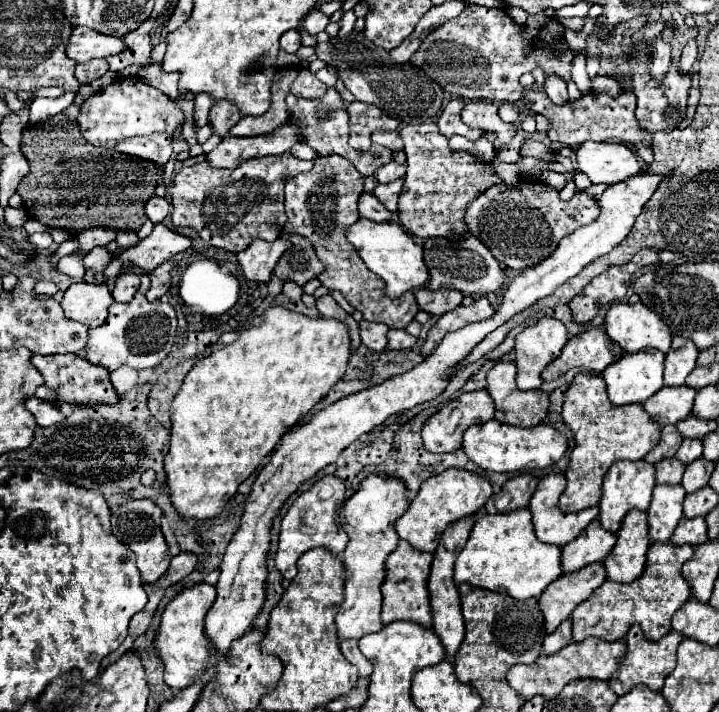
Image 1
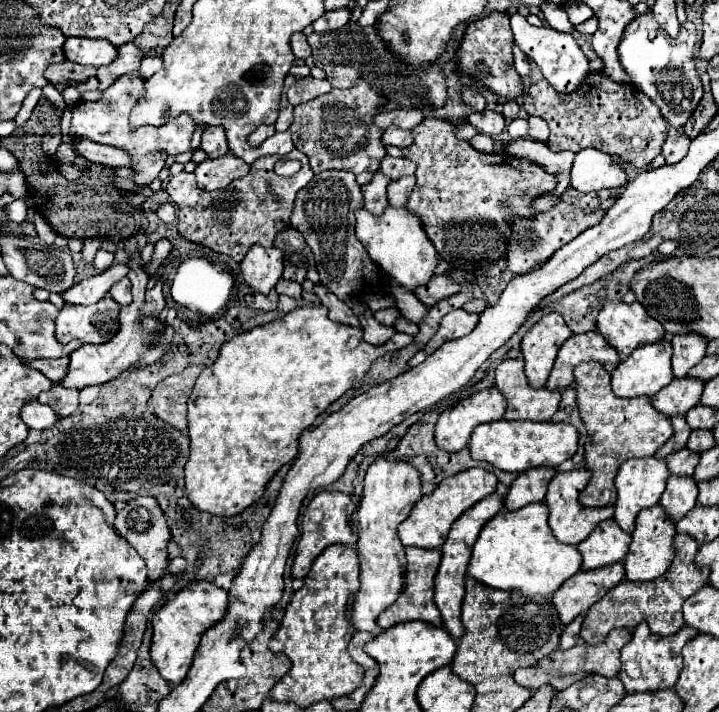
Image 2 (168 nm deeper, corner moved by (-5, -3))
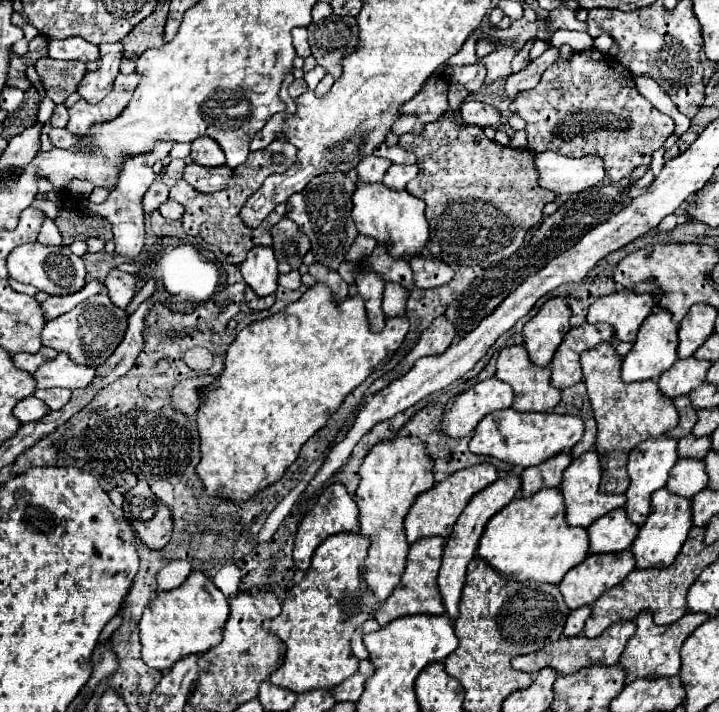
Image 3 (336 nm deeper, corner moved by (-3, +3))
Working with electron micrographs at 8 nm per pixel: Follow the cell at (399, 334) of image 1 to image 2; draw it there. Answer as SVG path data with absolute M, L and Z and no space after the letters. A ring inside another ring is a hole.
M317 305L317 307L299 307L299 309L293 309L289 311L285 317L273 321L273 323L267 323L267 325L259 325L251 331L245 331L240 333L237 337L233 337L231 341L227 341L221 351L219 351L219 357L215 359L213 365L205 367L193 387L193 393L187 401L187 429L189 429L189 459L185 463L185 487L187 487L187 497L191 501L191 505L199 511L205 511L209 515L219 515L219 517L231 517L231 515L237 515L241 513L243 509L247 509L255 499L261 497L267 481L273 477L273 473L293 461L293 457L297 455L297 435L305 429L305 427L311 427L315 417L319 413L323 413L335 399L339 399L349 387L353 387L353 383L357 383L359 379L363 379L365 371L369 369L369 363L373 359L377 359L377 355L383 355L385 351L395 351L395 349L403 349L407 345L413 343L413 337L411 335L405 335L405 333L395 333L383 347L373 347L369 343L365 343L363 339L363 331L359 327L351 327L351 325L341 325L341 323L333 323L329 317L327 317L327 311L323 305Z

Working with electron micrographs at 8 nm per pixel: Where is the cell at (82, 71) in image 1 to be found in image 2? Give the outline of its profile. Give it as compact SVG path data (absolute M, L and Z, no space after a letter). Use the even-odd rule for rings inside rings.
M71 61L59 63L57 67L51 67L47 71L49 83L53 83L59 91L61 91L61 83L67 83L67 81L83 81L83 79L89 79L89 77L95 77L95 75L97 75L97 69L95 67L83 67L79 63L71 63Z

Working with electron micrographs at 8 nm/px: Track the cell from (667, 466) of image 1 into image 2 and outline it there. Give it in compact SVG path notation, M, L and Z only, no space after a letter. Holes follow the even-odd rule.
M681 449L681 451L675 451L673 455L669 455L665 461L667 461L667 467L669 467L671 475L687 475L687 477L691 477L693 469L697 465L697 459L699 459L699 455L693 455L693 451Z

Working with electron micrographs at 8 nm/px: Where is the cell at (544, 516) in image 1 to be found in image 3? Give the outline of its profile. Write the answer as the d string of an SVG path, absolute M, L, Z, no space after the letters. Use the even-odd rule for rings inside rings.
M591 447L587 453L581 457L573 459L573 463L565 469L563 473L563 483L561 483L561 493L567 503L567 523L573 527L589 527L595 519L603 517L605 513L623 507L627 497L625 495L603 495L599 491L599 481L601 481L601 463L599 463L599 453L595 447Z

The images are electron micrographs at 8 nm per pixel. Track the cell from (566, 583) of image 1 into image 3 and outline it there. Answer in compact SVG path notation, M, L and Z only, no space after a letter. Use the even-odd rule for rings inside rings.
M625 549L623 553L607 553L607 555L591 553L581 565L573 567L563 577L563 581L559 583L559 589L561 589L563 599L569 609L575 609L581 605L591 605L593 601L597 601L601 597L601 593L605 593L607 589L621 583L633 569L635 569L635 555L631 553L631 549Z

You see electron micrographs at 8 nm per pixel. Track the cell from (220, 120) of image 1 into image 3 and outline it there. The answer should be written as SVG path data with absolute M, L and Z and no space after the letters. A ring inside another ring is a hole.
M209 137L191 143L191 159L193 163L203 165L203 167L225 165L223 151L219 149L219 145L215 145L215 141L209 141Z

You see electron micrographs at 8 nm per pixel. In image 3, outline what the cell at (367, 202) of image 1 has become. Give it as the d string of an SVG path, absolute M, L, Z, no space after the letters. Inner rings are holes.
M369 155L369 157L363 157L357 165L357 173L359 173L359 179L367 179L367 181L379 181L383 179L385 171L391 167L391 161L383 159L383 157L375 157L375 155Z

